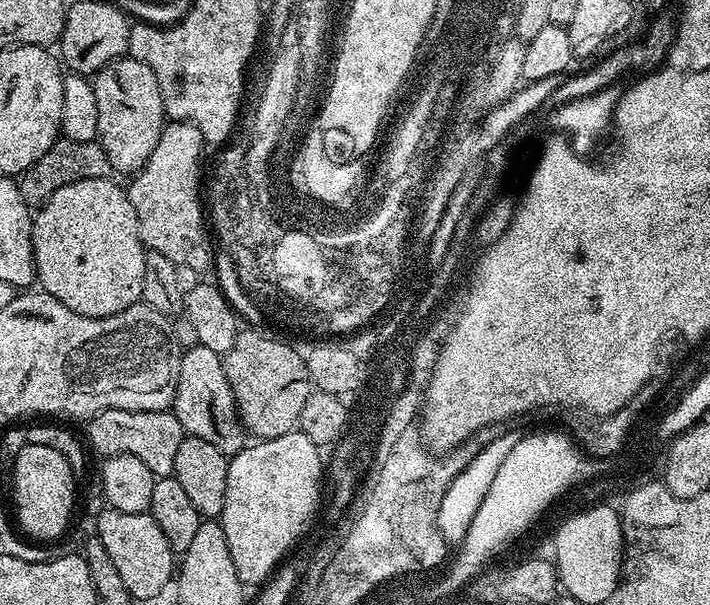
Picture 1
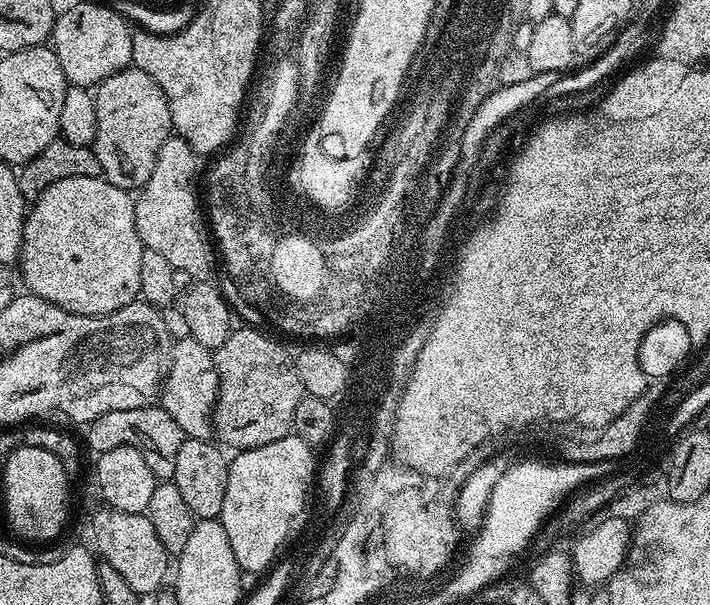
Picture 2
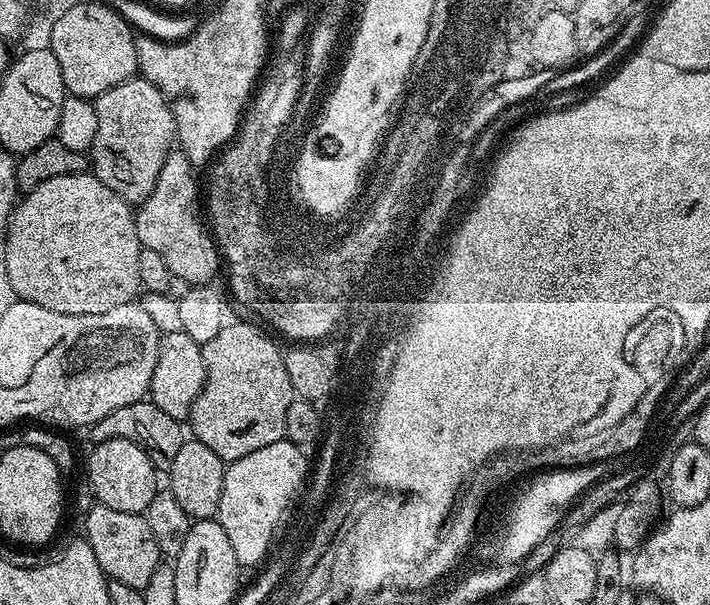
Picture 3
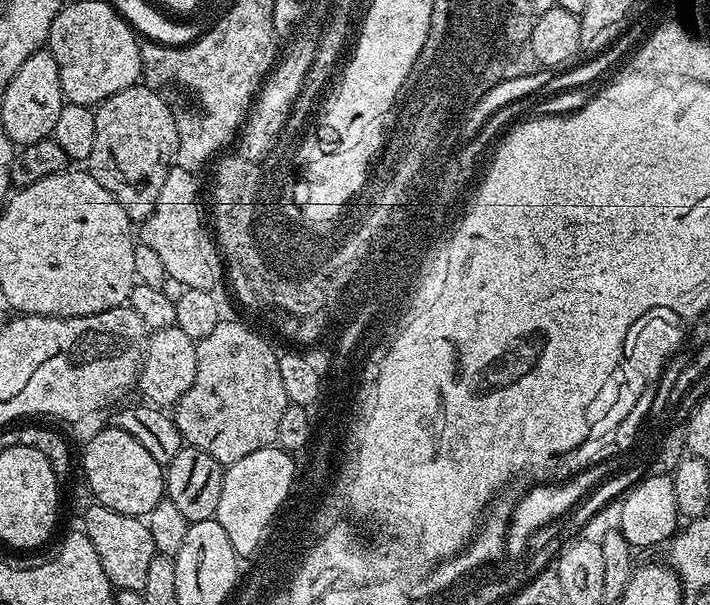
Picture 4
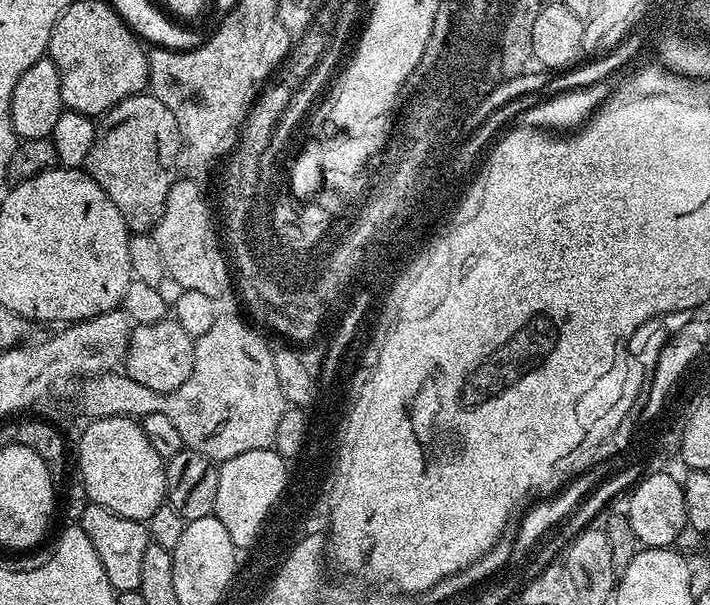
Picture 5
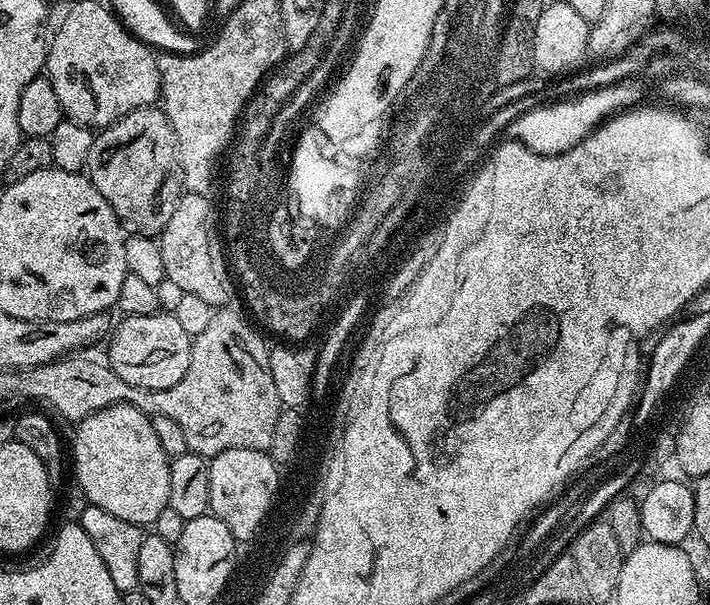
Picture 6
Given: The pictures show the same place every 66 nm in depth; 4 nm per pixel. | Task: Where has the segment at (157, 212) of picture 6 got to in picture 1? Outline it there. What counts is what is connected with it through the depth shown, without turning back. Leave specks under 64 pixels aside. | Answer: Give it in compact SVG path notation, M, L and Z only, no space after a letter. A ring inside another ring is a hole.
M123 56L100 68L92 81L95 86L94 94L98 109L98 143L106 150L106 156L117 173L135 174L150 158L150 153L157 146L166 123L161 87L158 86L157 76L150 69L150 66L146 66L144 62Z

